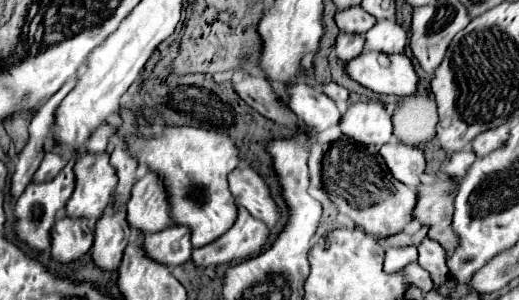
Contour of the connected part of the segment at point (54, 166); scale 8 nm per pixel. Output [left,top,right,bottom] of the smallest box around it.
[33,151,69,181]

